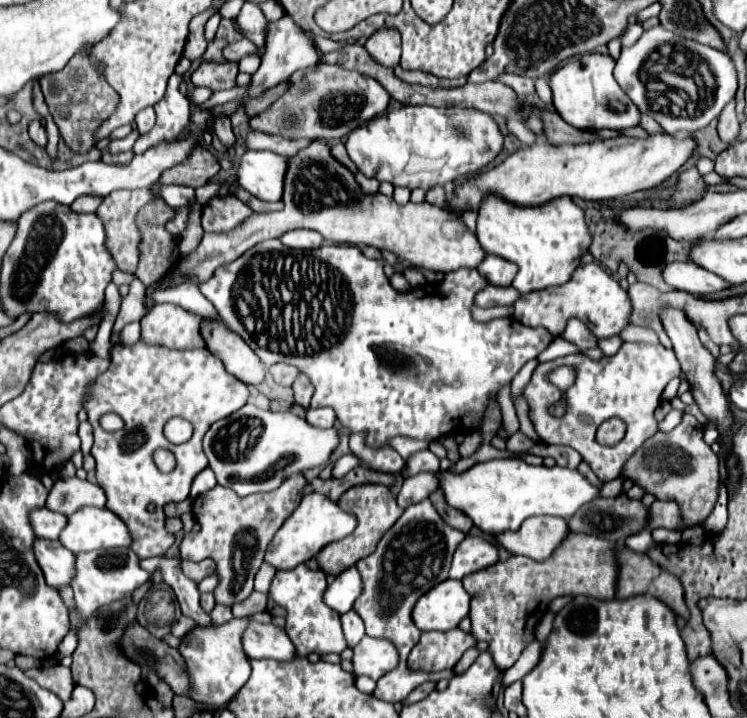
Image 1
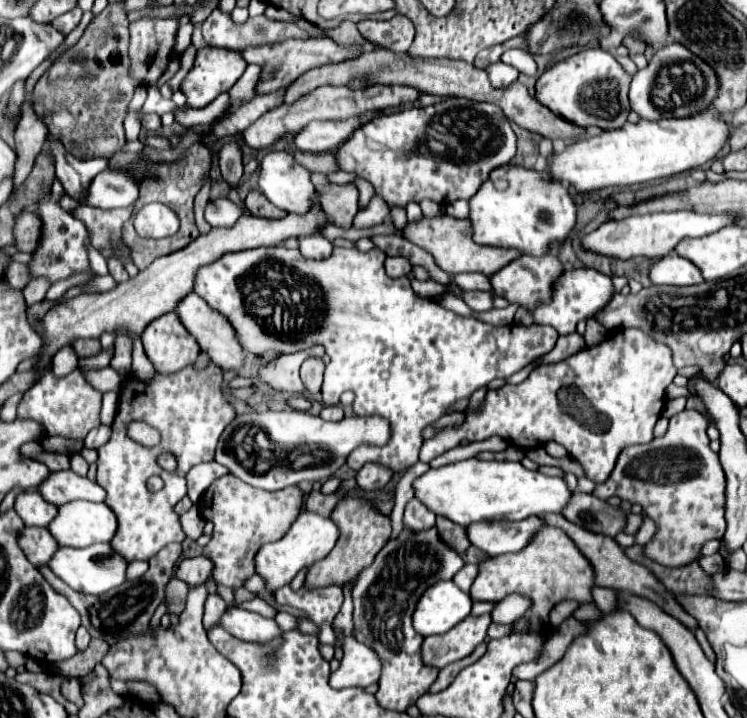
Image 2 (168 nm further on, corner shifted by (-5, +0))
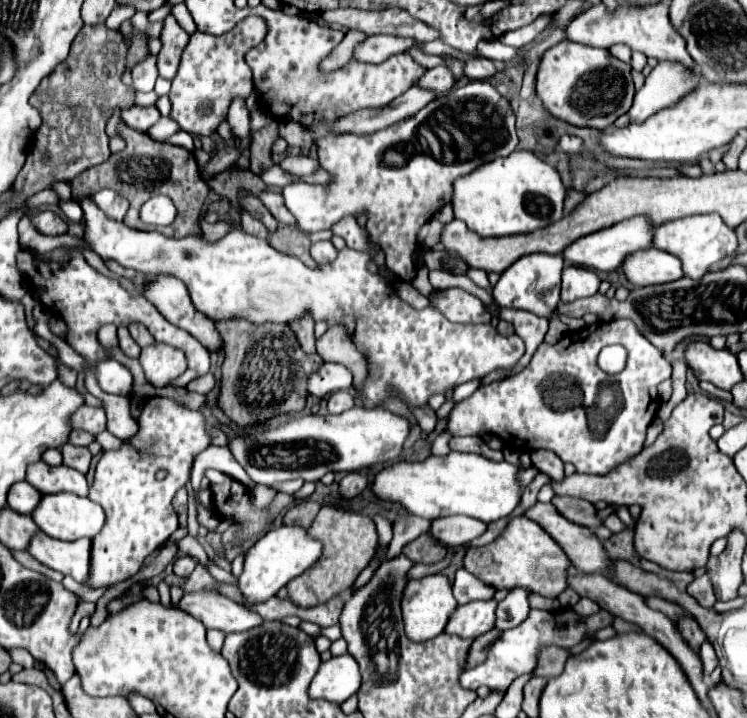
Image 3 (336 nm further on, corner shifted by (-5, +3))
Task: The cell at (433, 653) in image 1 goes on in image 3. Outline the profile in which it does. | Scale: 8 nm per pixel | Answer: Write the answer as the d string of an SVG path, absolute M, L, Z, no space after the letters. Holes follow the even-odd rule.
M470 601L460 605L446 625L446 633L462 639L476 639L494 627L496 601Z

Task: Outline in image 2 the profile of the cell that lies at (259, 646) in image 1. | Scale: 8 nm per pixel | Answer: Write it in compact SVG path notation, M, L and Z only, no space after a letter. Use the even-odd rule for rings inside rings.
M228 608L218 620L218 626L226 628L226 632L230 632L234 638L260 644L270 642L280 634L280 628L274 620L242 608Z

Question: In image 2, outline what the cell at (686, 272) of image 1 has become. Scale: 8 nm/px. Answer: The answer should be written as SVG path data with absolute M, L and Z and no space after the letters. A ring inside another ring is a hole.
M670 254L670 256L664 256L664 258L660 258L660 260L656 260L652 264L650 282L652 284L690 286L690 284L700 284L702 274L686 258L680 258L678 254Z

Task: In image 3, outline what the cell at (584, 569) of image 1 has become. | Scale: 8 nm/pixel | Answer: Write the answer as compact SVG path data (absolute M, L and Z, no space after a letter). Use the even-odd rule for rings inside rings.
M516 517L502 531L502 537L484 547L470 547L464 557L464 569L494 589L528 587L530 591L556 599L568 587L568 567L572 561L562 547L532 519Z

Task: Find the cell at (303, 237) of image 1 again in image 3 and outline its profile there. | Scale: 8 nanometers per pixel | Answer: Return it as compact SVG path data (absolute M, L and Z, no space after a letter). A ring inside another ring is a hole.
M318 241L318 243L312 243L310 247L310 255L316 263L320 265L326 265L330 261L334 261L334 257L338 255L338 251L334 249L334 245L330 241Z

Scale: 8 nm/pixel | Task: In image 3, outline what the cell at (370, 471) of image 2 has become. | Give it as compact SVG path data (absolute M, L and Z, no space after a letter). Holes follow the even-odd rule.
M352 471L352 473L348 473L348 475L340 481L340 493L342 493L344 497L356 497L356 495L360 495L360 493L366 489L368 483L370 483L370 481L368 481L368 475L358 473L358 471Z

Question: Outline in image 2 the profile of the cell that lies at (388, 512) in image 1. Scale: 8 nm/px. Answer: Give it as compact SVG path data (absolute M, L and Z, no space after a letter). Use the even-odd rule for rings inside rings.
M364 498L340 500L334 508L334 514L330 514L330 518L338 524L338 530L340 530L338 544L322 562L316 562L314 566L308 568L304 588L344 586L344 584L352 582L358 576L358 572L362 572L362 568L366 568L374 562L374 556L382 550L382 546L388 542L390 532L392 532L390 518L378 514L370 504L366 504Z

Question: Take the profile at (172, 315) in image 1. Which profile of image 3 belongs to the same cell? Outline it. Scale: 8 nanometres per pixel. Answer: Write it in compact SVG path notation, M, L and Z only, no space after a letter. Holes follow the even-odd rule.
M152 343L144 347L140 363L148 383L154 387L164 387L170 379L186 371L186 355L168 343Z

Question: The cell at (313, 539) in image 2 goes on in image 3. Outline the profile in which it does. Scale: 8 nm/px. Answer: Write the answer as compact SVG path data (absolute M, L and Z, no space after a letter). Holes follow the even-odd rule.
M280 525L260 537L248 551L244 559L244 571L238 577L238 589L244 593L248 603L260 603L274 597L290 579L302 575L322 557L322 543L312 537L304 527Z

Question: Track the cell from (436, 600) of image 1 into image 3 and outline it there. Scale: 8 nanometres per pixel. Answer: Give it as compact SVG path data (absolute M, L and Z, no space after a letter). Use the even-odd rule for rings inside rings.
M438 573L438 575L428 575L424 579L418 579L418 581L410 581L410 585L406 585L406 593L402 597L402 617L404 617L406 635L412 641L434 639L436 635L440 635L444 631L444 627L446 627L450 615L456 611L456 607L458 607L458 601L454 599L448 577Z

